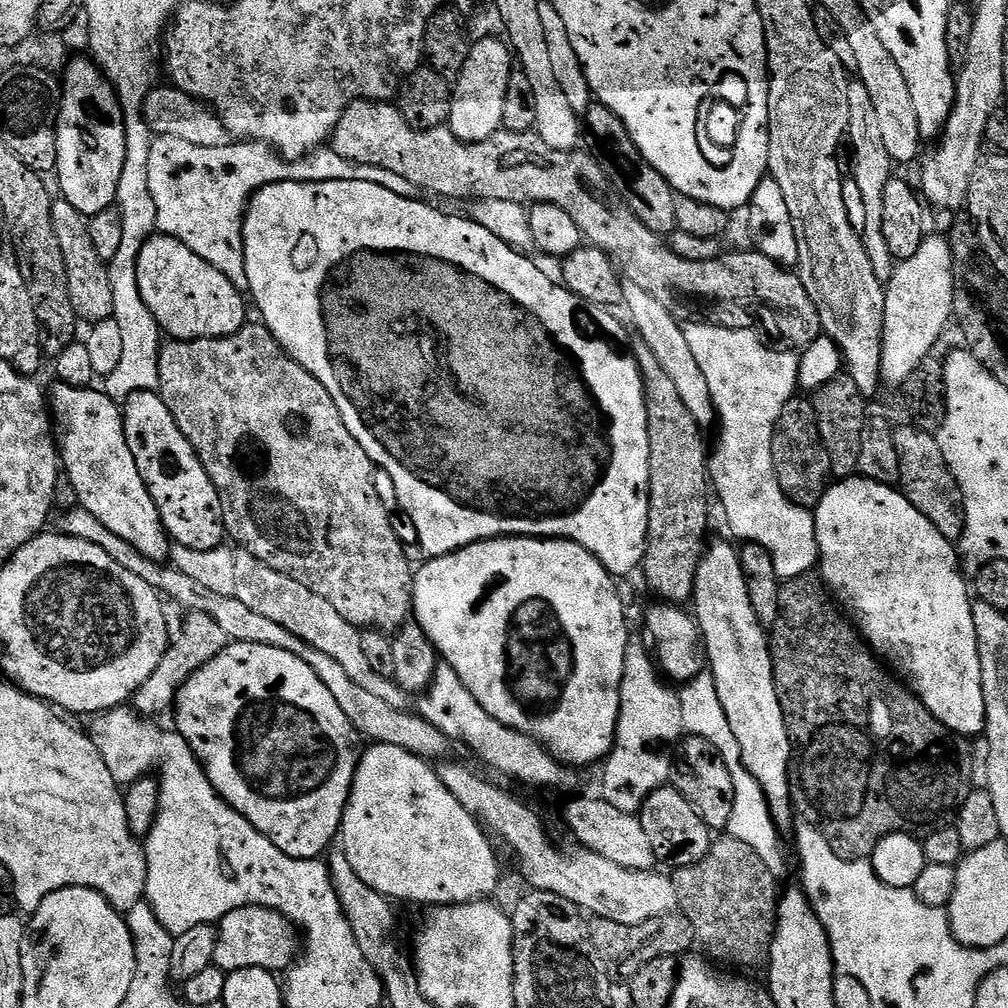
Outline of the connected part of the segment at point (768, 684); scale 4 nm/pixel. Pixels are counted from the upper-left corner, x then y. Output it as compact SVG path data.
M732 544L711 545L707 549L697 576L694 614L706 639L707 653L712 654L710 671L717 680L730 730L738 738L743 767L748 767L747 771L760 784L771 805L771 815L778 818L792 812L794 780L788 775L794 772L794 741L776 682L770 636L754 608L741 553Z

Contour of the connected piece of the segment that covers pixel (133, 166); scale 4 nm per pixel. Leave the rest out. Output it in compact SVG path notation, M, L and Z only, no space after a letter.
M147 123L128 124L128 154L117 192L117 205L123 218L123 240L109 267L114 292L113 319L116 319L122 328L125 349L117 369L104 382L104 391L119 404L124 403L134 393L157 391L160 386L160 352L164 345L164 332L146 306L138 283L138 258L145 242L157 231L157 206L148 185L148 159L153 139L153 133Z

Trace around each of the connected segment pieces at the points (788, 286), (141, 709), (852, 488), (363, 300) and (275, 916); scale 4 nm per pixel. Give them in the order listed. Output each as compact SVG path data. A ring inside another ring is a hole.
M355 100L346 110L346 114L342 114L336 131L332 133L330 147L332 151L342 154L342 158L350 158L350 162L362 162L366 166L382 166L382 170L394 170L394 174L402 174L406 182L414 182L414 186L418 186L424 194L433 192L434 195L445 196L448 200L472 200L471 202L497 200L525 206L557 204L572 215L574 222L578 222L581 233L587 239L589 236L592 239L589 241L595 247L601 248L613 258L619 258L622 264L624 259L623 267L626 272L628 267L628 272L632 275L629 277L648 292L653 292L658 302L662 302L662 306L666 306L677 318L692 315L692 318L715 321L725 328L742 328L746 324L744 300L757 300L762 307L773 308L777 318L784 320L784 332L794 343L803 345L805 342L819 339L822 335L821 309L815 299L812 301L808 297L809 285L804 285L791 267L784 267L757 250L732 252L729 256L728 253L721 254L718 259L710 262L692 262L690 258L682 258L682 254L675 252L671 243L666 242L661 233L651 232L638 219L621 194L617 181L611 180L607 170L590 153L584 152L585 150L554 150L554 146L542 142L542 138L536 135L535 131L501 130L489 140L467 144L458 139L448 126L431 130L410 126L403 111L395 103L382 100Z
M189 611L184 617L184 629L180 632L180 641L175 641L174 654L166 655L154 670L154 674L141 686L132 697L130 704L139 715L145 718L160 718L164 711L171 709L176 703L180 689L184 687L190 677L206 662L210 662L226 646L226 637L222 626L209 613Z
M859 474L841 479L836 483L833 483L825 491L824 497L814 509L816 541L820 543L819 575L829 589L835 590L837 588L841 598L864 619L862 632L873 649L879 650L885 657L887 657L886 655L892 656L895 652L901 652L904 655L904 664L908 667L909 674L912 675L913 681L911 680L911 683L914 685L914 691L920 697L921 702L934 714L934 718L938 718L950 731L957 732L960 736L979 737L988 727L988 699L984 696L984 674L983 664L980 661L979 636L974 630L974 596L970 591L969 581L967 584L963 574L960 573L962 560L958 555L957 545L955 548L951 544L953 541L941 533L938 526L922 510L916 509L899 487L891 484L879 484L877 480L866 480Z
M278 182L260 188L252 197L244 224L244 264L248 283L247 291L252 291L256 304L260 307L262 323L274 334L274 338L283 346L288 355L293 356L308 372L329 386L337 384L339 395L349 400L356 407L360 420L372 431L372 436L396 459L400 473L394 476L394 484L404 491L404 508L412 515L416 523L416 532L420 535L420 548L425 557L435 558L456 552L468 544L476 544L479 540L490 540L502 536L535 536L537 538L559 538L572 540L581 544L586 551L598 557L609 572L619 573L619 568L632 572L641 567L648 555L648 521L652 510L652 443L648 433L648 397L644 390L644 374L639 364L630 353L624 352L620 343L624 340L624 328L612 317L613 313L603 304L591 304L568 291L563 283L551 280L532 260L527 260L523 251L510 247L504 240L499 240L494 233L486 230L486 226L477 224L471 218L461 222L458 217L448 217L446 213L423 204L423 199L402 198L402 194L394 194L394 190L386 190L386 186L374 186L374 182Z
M262 906L230 910L218 923L215 967L226 973L261 968L277 974L287 973L302 952L302 936L297 925L283 912ZM297 932L297 933L296 933Z

